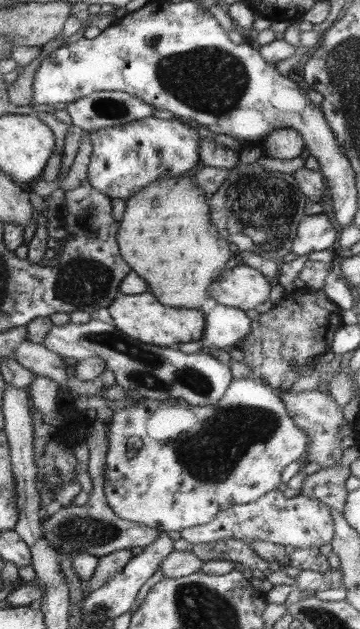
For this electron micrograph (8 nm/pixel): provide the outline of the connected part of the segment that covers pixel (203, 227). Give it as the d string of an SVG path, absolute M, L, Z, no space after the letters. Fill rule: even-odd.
M189 171L165 176L126 200L119 234L115 235L119 249L122 249L122 257L130 262L130 268L147 282L148 291L163 305L206 310L211 304L216 304L210 296L211 285L226 271L227 261L235 254L231 253L231 245L215 231L210 220L210 197L195 184L195 172Z

